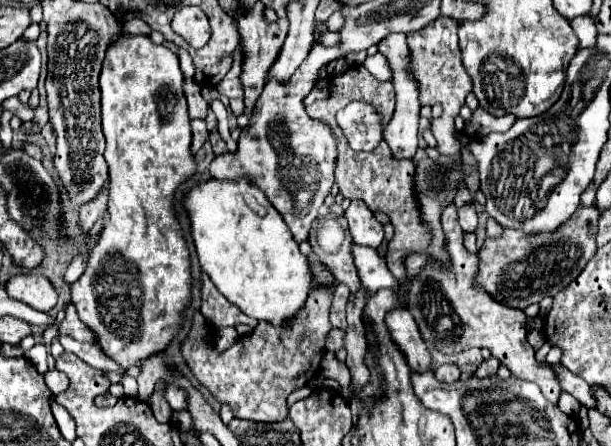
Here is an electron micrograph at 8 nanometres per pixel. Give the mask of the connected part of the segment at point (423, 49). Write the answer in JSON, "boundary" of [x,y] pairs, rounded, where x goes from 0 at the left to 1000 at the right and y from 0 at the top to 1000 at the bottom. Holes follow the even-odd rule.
{"boundary":[[[717,38],[710,52],[700,52],[691,70],[668,74],[668,105],[671,105],[671,159],[681,168],[687,186],[687,231],[691,235],[723,235],[723,258],[710,267],[710,307],[717,316],[717,339],[730,348],[736,334],[730,330],[730,312],[736,307],[736,289],[743,267],[750,262],[753,240],[759,235],[763,213],[773,204],[773,177],[756,146],[756,123],[750,105],[750,47],[736,38]],[[727,325],[727,330],[723,330]]]}

